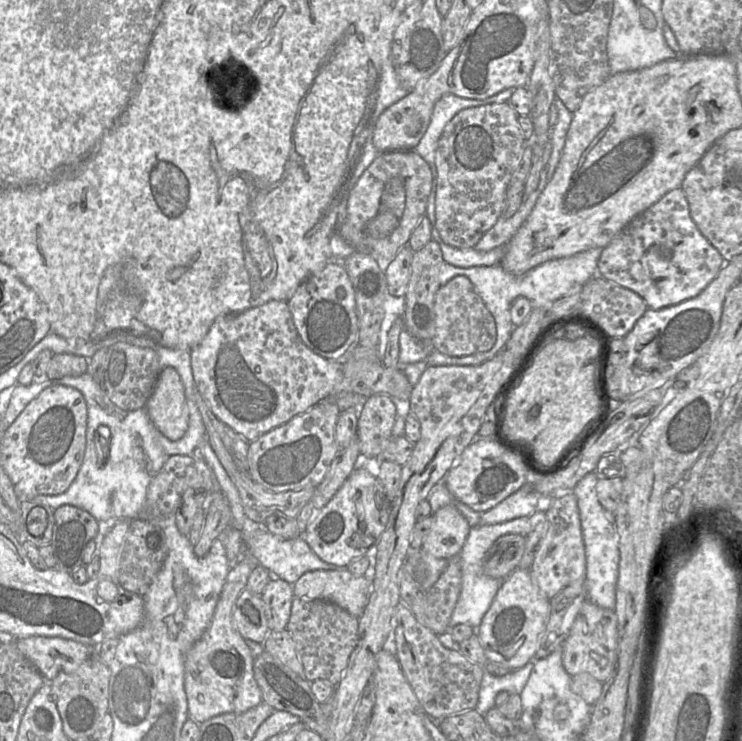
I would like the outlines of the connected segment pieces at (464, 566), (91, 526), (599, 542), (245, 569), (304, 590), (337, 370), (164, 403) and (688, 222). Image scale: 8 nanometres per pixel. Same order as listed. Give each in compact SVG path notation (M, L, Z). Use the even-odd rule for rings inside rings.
M519 517L511 521L492 525L477 525L470 529L460 552L462 586L459 598L450 618L449 628L464 624L477 629L497 594L501 580L487 576L483 571L483 559L487 550L501 536L506 534L525 535L530 528L529 517Z
M62 505L54 511L51 546L55 568L72 575L83 564L84 548L99 531L98 521L87 511Z
M596 471L588 473L584 476L573 489L573 493L577 498L577 505L579 508L581 530L585 548L586 556L586 575L584 585L586 588L587 599L601 608L613 609L616 603L616 584L618 580L618 566L619 566L619 536L613 523L613 514L608 512L600 504L596 484L598 481L598 474Z
M248 550L241 561L230 568L208 628L186 654L184 687L188 716L198 724L219 714L245 712L262 702L261 690L254 678L254 658L232 622L236 600L245 590L248 578L257 565L260 564Z
M348 569L312 570L293 584L293 592L299 599L332 602L360 618L368 604L372 582L352 575Z
M272 300L240 313L227 314L218 317L213 322L202 341L191 348L190 359L197 391L209 406L211 412L217 419L230 427L248 442L253 442L267 432L287 423L293 417L308 411L320 401L328 397L333 397L334 399L334 388L343 379L343 362L340 360L327 360L306 347L296 330L287 302L280 300Z
M173 367L161 370L145 409L155 429L166 438L177 441L184 436L188 429L186 392Z
M678 188L631 220L602 249L597 269L600 277L637 293L649 309L658 310L699 295L724 264L692 220L685 193Z

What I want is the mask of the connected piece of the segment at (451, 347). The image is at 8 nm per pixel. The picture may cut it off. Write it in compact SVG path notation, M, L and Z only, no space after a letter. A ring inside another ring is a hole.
M456 276L442 285L435 295L435 334L432 349L452 357L469 356L489 351L497 338L493 315L465 276Z

